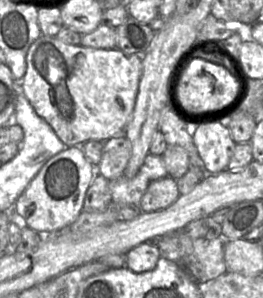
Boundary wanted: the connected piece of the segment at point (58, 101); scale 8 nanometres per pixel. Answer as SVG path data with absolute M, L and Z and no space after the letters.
M42 35L26 55L26 73L21 80L24 94L31 106L54 130L67 146L81 146L88 141L101 141L124 134L134 110L140 77L142 56L127 55L121 50L95 49L69 45L56 37Z

